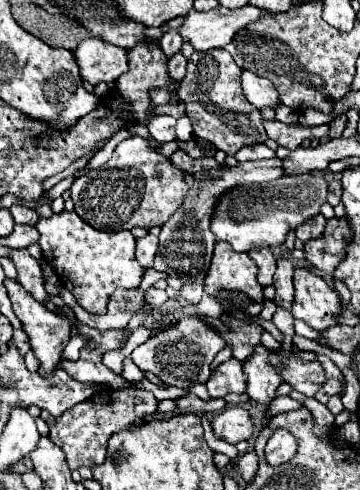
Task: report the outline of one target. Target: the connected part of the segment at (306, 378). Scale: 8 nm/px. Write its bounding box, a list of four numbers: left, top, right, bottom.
[269,353,327,397]

